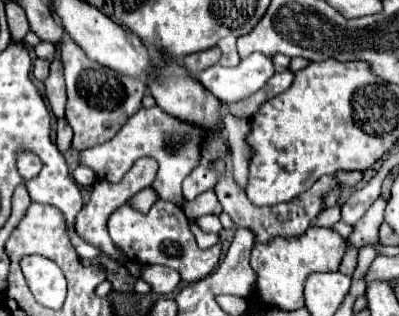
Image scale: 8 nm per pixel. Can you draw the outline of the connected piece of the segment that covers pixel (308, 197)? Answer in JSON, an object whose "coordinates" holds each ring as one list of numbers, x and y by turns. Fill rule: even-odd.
{"coordinates":[[222,177,216,185,216,195,218,201,222,205,222,209,232,217,236,227,250,227,256,233,256,241,258,243,270,243,272,237,300,237,300,233,304,235,304,231,312,225,312,221,322,213,324,209,324,195,328,193,328,189,338,187,336,179,332,177,322,177,318,179,310,191,298,195,296,199,282,203,282,205,274,205,274,207,252,207,252,203,248,201,244,189,240,189,232,177]]}

